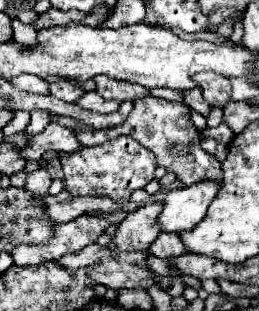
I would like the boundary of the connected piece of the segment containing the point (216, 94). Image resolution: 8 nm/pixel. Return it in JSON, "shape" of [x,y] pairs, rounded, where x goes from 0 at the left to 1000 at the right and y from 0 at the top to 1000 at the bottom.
{"shape":[[[776,232],[753,238],[753,264],[784,289],[784,309],[815,341],[869,347],[876,328],[892,328],[892,264],[869,244],[830,232]]]}

